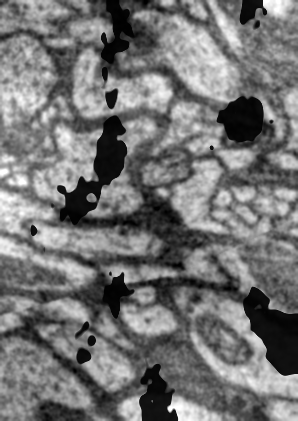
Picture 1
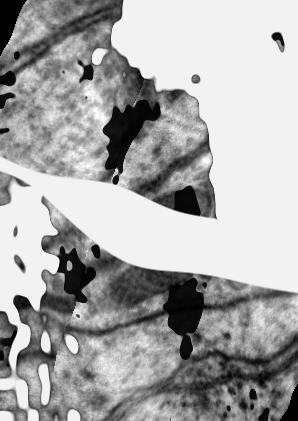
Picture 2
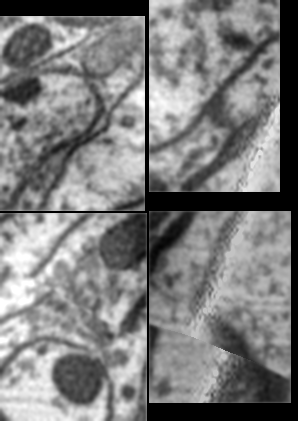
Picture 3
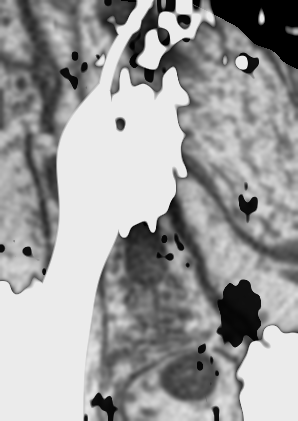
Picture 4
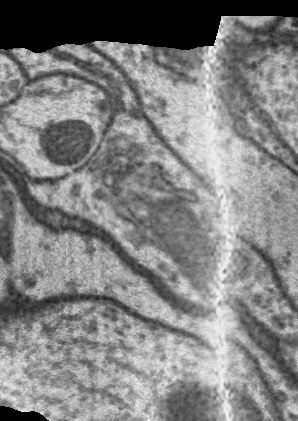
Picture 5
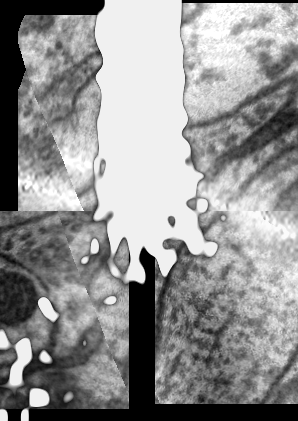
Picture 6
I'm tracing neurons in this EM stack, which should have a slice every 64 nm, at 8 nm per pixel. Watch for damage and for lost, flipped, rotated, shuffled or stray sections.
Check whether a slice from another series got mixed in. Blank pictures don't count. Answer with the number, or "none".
1

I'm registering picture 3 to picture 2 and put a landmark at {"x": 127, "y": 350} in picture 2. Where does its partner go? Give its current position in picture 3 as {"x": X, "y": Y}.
{"x": 126, "y": 177}

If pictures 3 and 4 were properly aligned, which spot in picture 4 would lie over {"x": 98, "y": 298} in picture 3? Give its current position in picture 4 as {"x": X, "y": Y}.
{"x": 172, "y": 306}

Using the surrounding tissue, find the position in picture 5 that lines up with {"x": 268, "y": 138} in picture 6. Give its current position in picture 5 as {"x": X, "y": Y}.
{"x": 258, "y": 338}

